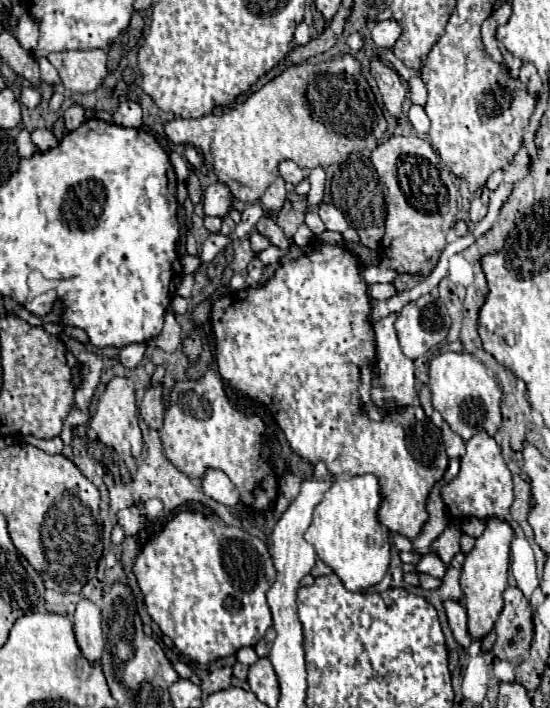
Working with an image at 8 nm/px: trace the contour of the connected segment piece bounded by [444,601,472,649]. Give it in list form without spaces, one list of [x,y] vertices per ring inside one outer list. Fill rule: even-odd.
[[[448,601],[446,607],[446,615],[448,615],[448,623],[452,627],[452,633],[454,633],[454,639],[458,641],[460,647],[468,649],[470,643],[472,643],[472,637],[468,633],[468,625],[466,625],[466,609],[462,605],[456,605],[454,601]]]

